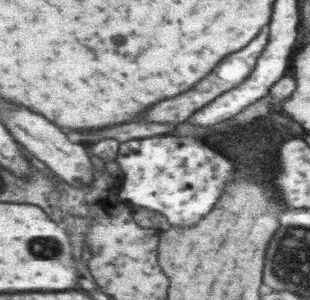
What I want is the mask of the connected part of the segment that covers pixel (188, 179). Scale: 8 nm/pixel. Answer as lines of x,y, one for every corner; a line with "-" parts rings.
178,135
129,140
121,144
117,162
123,168
125,182
122,180
120,198
132,205
164,215
171,226
180,228
196,227
205,216
212,214
225,187
237,178
237,166
229,158
213,150
194,137

